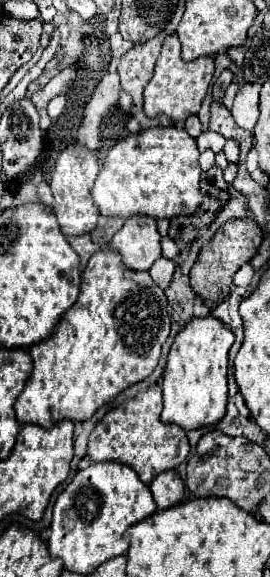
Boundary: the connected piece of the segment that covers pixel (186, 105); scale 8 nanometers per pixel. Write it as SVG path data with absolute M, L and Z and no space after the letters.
M168 35L164 39L160 57L156 61L154 77L144 89L144 113L148 117L156 117L158 113L168 115L174 123L184 123L190 115L196 115L200 103L208 91L208 85L214 77L214 59L198 57L198 61L186 63L180 57L180 41L176 35Z

